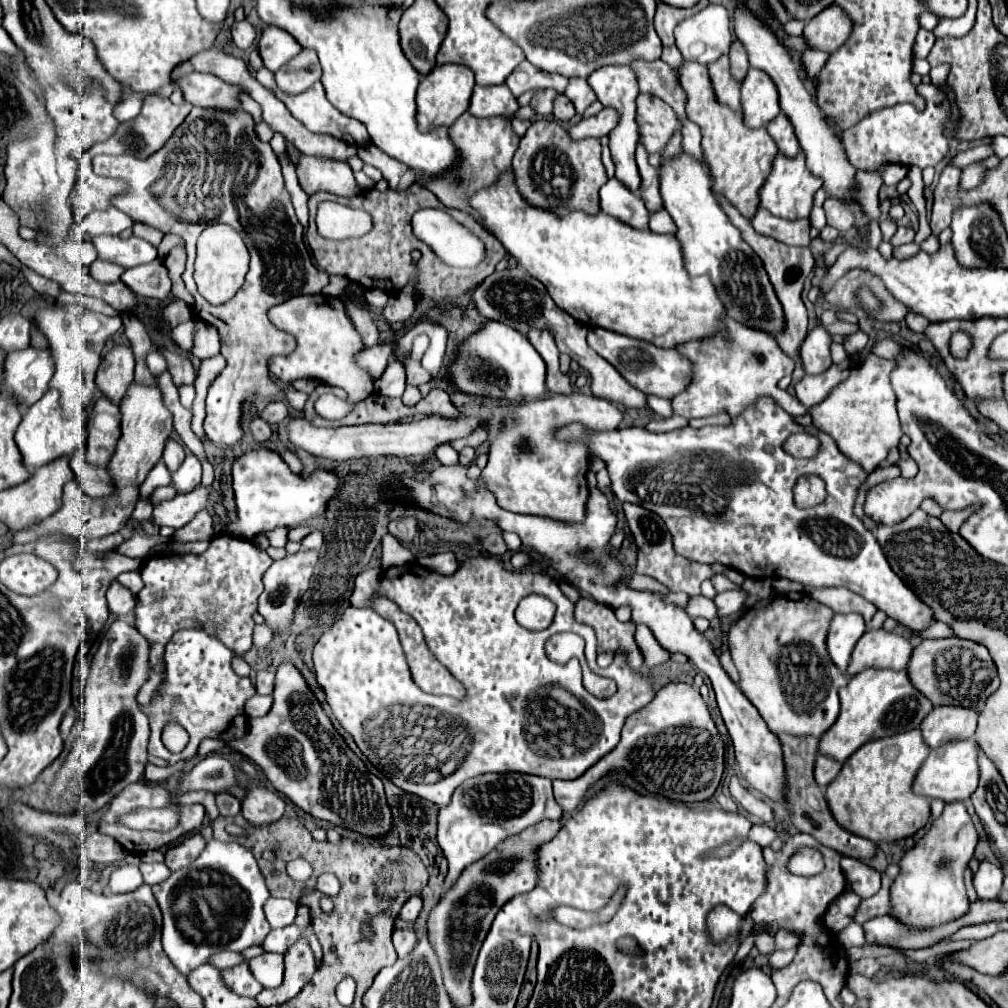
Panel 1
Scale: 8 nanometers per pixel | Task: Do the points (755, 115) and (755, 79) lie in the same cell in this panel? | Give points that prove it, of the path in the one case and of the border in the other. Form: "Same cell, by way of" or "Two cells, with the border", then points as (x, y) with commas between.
Same cell, by way of (752, 92)

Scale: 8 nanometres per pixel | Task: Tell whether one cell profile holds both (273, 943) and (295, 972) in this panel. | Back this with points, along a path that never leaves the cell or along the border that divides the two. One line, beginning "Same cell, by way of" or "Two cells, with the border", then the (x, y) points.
Two cells, with the border (284, 954), (286, 954), (289, 948), (292, 948), (292, 945), (303, 940), (308, 942), (312, 948), (312, 953), (316, 958), (318, 966)

